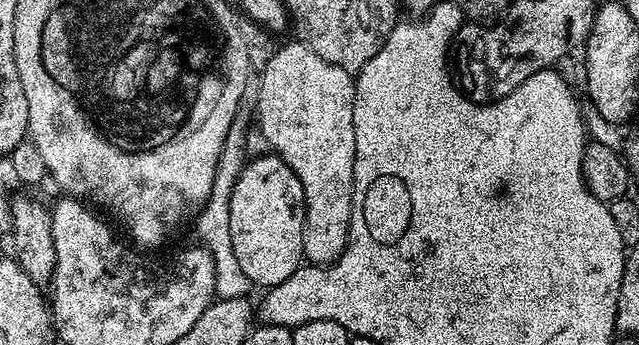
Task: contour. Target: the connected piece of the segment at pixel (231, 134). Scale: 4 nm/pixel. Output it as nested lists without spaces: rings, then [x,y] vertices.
[[[251,76],[247,84],[241,88],[241,99],[237,109],[233,111],[231,128],[225,137],[225,143],[221,149],[221,155],[215,168],[215,180],[211,184],[209,201],[198,213],[195,218],[197,222],[197,234],[200,245],[211,256],[215,264],[215,295],[218,299],[223,298],[249,298],[254,289],[251,280],[247,280],[243,268],[239,268],[239,260],[235,260],[235,248],[231,248],[231,192],[235,192],[237,177],[241,175],[241,170],[245,167],[247,155],[245,152],[245,137],[247,132],[254,125],[255,111],[259,92],[261,91],[261,79],[257,76]]]

